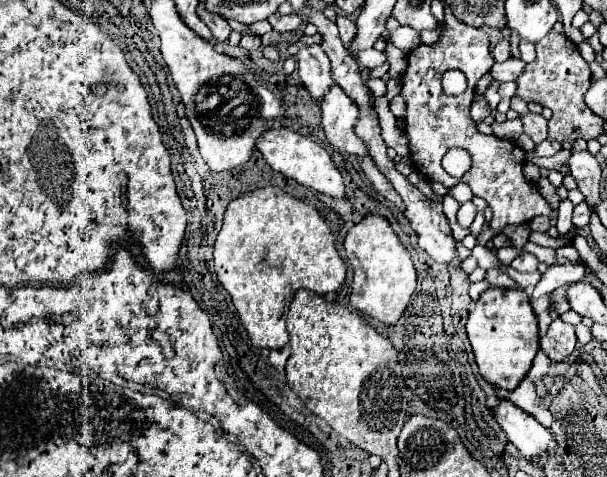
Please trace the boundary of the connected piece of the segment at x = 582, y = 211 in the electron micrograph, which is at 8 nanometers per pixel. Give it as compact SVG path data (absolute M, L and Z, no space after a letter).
M580 203L574 207L574 217L572 217L572 223L574 227L586 227L588 225L588 219L590 219L590 209L586 203Z

